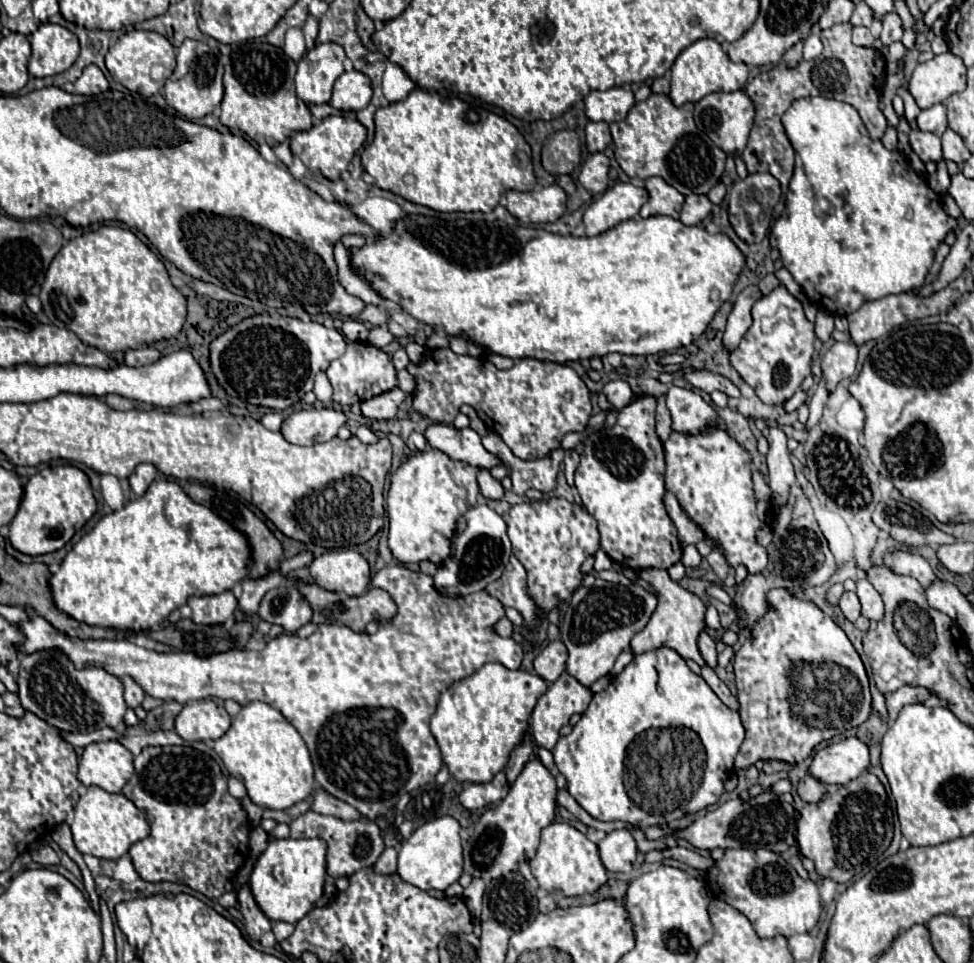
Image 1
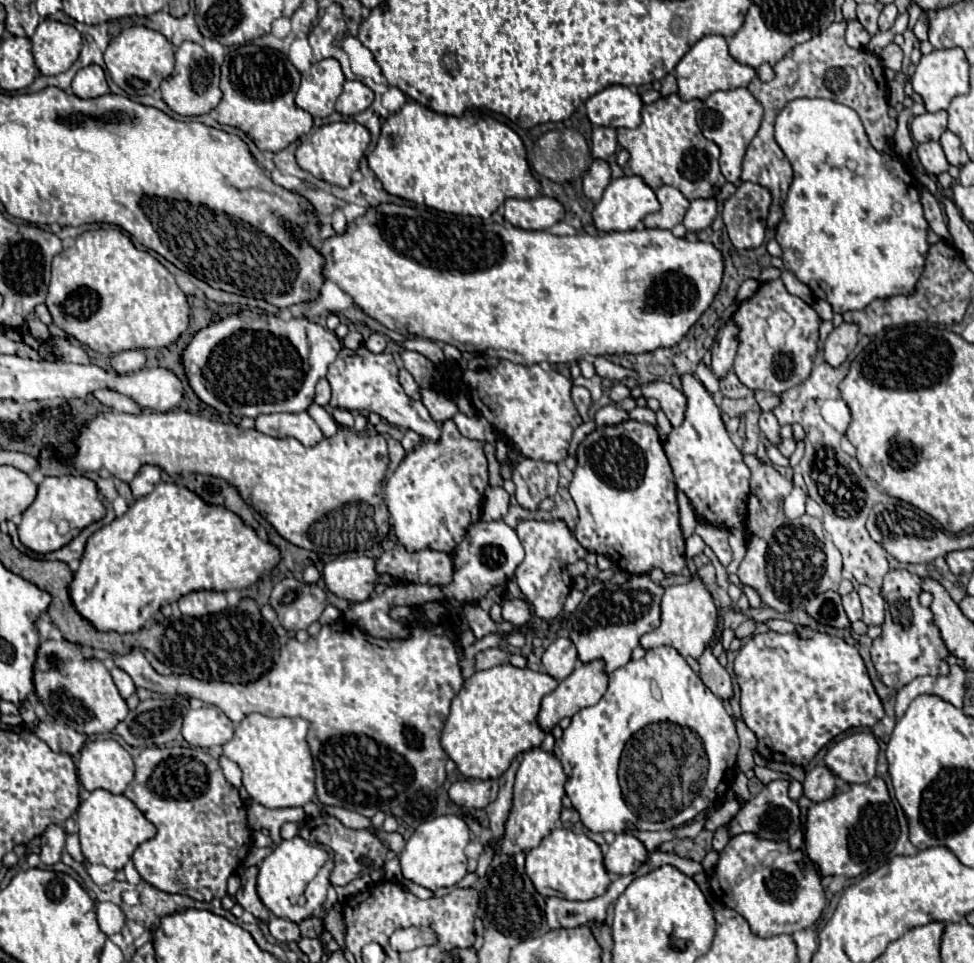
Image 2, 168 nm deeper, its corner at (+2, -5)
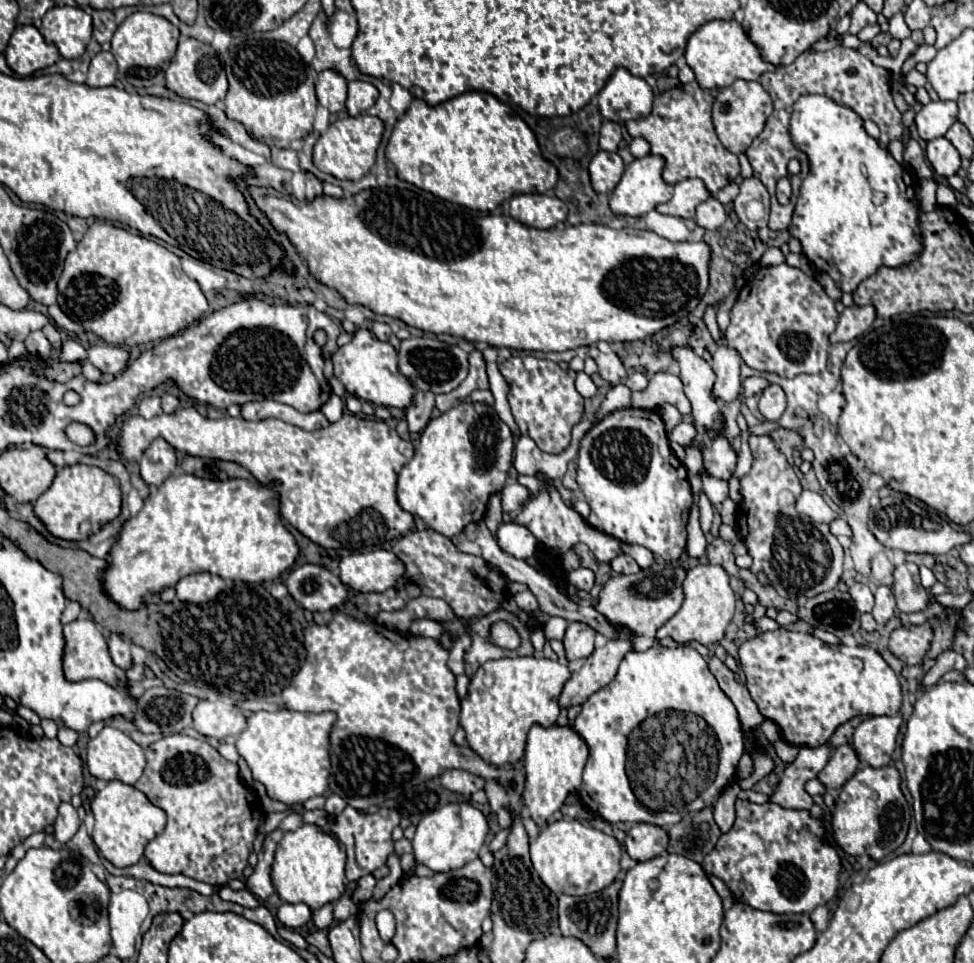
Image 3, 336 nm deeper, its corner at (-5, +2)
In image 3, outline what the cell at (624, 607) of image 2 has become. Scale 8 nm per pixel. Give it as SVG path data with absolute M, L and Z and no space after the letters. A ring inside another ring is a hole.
M666 565L664 569L652 571L642 569L636 575L616 575L604 583L604 589L598 597L596 609L612 623L626 625L636 633L634 651L646 651L656 643L656 631L680 609L684 601L682 583L686 579L686 569L678 565Z

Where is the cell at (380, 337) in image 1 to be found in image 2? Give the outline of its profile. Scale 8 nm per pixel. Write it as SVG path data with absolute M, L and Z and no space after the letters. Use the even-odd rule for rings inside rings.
M373 332L373 334L367 338L367 342L365 342L365 348L371 350L371 352L375 352L375 354L383 352L385 346L387 346L387 338L385 338L383 334L377 334L377 332Z

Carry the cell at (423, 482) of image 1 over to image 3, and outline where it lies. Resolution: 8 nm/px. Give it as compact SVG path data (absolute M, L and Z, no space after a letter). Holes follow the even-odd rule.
M460 403L452 407L452 415L448 409L436 419L430 419L426 429L422 431L414 459L408 465L404 465L404 469L398 475L398 503L414 517L420 517L426 523L426 527L446 537L458 535L468 525L468 517L470 523L480 521L484 517L490 495L502 491L502 487L506 485L508 471L512 467L512 451L514 451L512 431L498 417L492 405Z

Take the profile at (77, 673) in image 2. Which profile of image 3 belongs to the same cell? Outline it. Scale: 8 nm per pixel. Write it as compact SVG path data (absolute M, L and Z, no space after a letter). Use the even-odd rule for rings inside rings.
M76 619L68 625L64 625L64 639L66 639L66 647L64 647L64 675L68 681L84 681L84 679L100 679L112 687L124 687L126 683L126 675L124 669L120 669L118 665L112 663L110 655L108 655L108 647L106 647L106 639L102 635L102 631L98 629L98 625L94 621L88 619Z

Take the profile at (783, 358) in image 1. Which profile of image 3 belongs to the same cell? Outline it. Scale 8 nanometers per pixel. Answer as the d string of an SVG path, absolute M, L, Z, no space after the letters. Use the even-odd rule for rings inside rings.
M788 263L760 267L746 279L730 311L726 345L736 349L742 361L758 371L774 371L782 377L822 373L828 361L828 337L836 329L836 321L834 301L814 277Z

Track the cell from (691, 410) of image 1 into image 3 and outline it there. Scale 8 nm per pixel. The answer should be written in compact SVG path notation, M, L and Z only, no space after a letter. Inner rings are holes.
M656 373L648 387L640 393L632 393L632 407L638 409L654 409L662 403L670 403L678 407L682 415L690 415L690 401L682 391L682 381L670 373Z

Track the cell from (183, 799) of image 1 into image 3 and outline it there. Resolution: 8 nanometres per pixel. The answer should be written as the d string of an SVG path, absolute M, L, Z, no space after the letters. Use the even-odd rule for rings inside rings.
M182 733L162 737L160 741L146 747L146 769L142 777L134 783L154 805L166 811L168 825L164 833L154 837L144 851L150 865L168 875L186 875L208 885L224 885L230 879L240 879L244 867L248 865L248 855L252 853L258 827L262 823L262 805L252 789L246 789L238 775L238 765L226 761L208 741L194 739Z

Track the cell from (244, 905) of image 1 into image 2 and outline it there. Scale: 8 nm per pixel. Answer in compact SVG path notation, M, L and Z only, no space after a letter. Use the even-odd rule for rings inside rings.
M247 868L241 876L241 888L235 894L235 898L237 898L237 904L241 904L247 912L251 912L257 920L269 922L271 914L263 906L263 902L259 900L257 892L255 892L255 880L257 880L257 868Z

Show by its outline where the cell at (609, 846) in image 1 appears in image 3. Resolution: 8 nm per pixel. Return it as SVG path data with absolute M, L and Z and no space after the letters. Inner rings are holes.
M636 823L626 835L626 851L634 861L648 861L666 853L668 833L652 823Z

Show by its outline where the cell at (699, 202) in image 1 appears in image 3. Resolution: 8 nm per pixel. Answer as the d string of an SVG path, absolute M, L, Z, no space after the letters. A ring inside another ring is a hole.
M714 197L700 203L700 207L696 209L696 223L704 229L720 229L724 221L726 221L724 205Z

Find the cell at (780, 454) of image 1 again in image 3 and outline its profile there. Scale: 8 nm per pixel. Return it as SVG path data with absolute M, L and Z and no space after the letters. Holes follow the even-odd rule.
M768 385L760 395L758 409L768 421L778 421L786 409L786 393L782 391L782 387L780 385Z

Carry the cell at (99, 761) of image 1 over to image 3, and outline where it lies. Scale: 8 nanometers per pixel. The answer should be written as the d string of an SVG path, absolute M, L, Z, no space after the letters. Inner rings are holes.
M106 725L94 739L90 739L86 765L98 779L118 779L134 785L144 771L146 759L142 747L134 743L130 735Z

